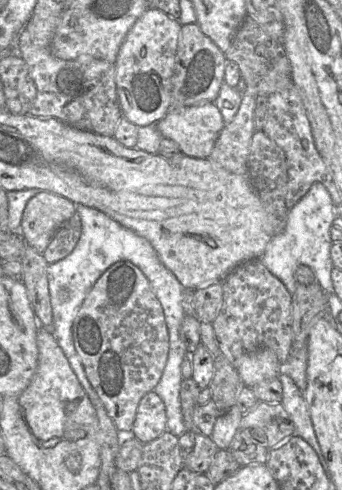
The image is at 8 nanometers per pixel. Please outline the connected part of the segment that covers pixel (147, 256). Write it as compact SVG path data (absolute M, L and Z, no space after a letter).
M77 204L76 213L79 214L82 225L77 245L68 256L49 264L47 267L48 289L53 317L52 333L86 394L95 391L85 374L80 357L74 346L72 335L73 321L90 289L111 265L123 260L137 266L148 279L164 313L169 335L169 351L162 376L153 391L162 399L165 405L167 418L166 431L179 437L187 431L180 402L181 364L188 355L185 344L180 336L180 327L186 315L182 306L184 287L175 275L161 262L155 249L146 238L123 227L96 208Z

